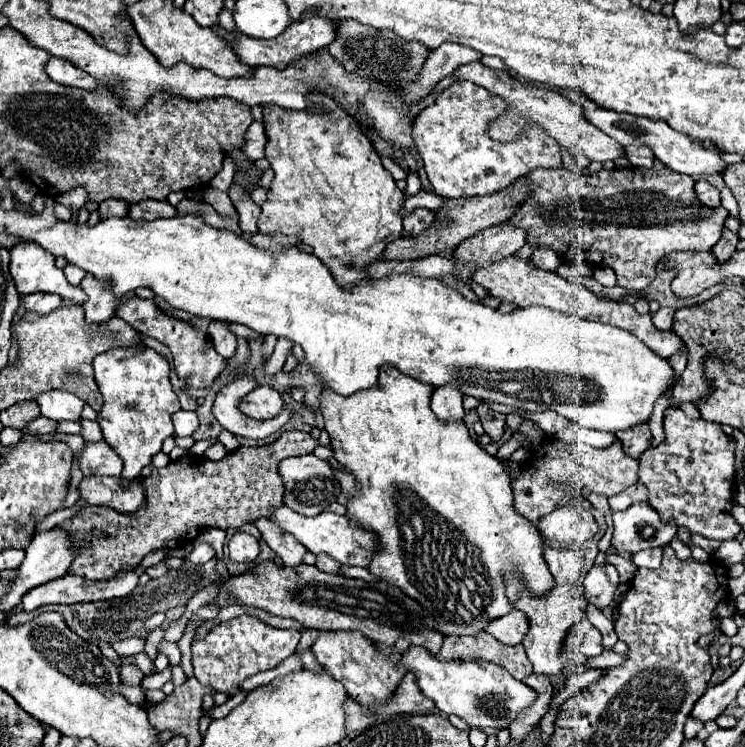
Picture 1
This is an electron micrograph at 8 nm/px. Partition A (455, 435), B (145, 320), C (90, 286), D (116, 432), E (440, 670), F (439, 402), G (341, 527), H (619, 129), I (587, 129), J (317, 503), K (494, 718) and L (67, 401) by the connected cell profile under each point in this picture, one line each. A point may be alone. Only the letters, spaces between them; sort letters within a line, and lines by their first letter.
A
B
C
D
E K
F
G
H
I
J
L

